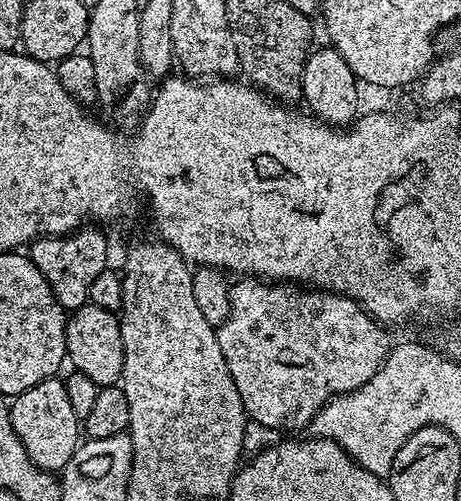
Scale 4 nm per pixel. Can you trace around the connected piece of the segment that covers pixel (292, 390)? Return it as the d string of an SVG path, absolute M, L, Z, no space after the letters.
M242 278L230 290L230 309L226 320L216 329L220 342L220 354L224 354L224 362L228 366L228 374L232 374L232 382L236 382L236 390L240 390L240 402L244 406L247 417L255 424L277 430L277 428L309 429L314 415L336 396L345 396L347 392L364 386L380 370L392 347L392 339L385 327L379 324L354 301L347 296L339 296L337 292L329 290L315 290L310 286L299 286L294 282L267 282L261 278Z

